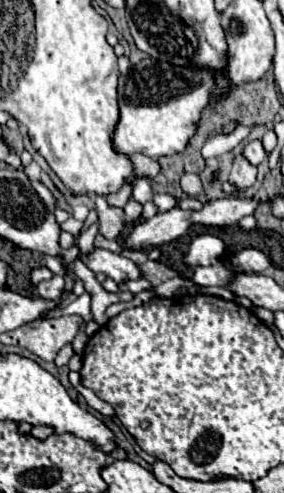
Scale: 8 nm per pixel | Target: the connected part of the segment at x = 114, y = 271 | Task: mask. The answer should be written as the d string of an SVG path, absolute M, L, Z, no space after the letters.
M94 249L90 255L80 255L80 259L94 271L94 273L104 273L106 277L114 279L118 285L132 281L132 279L140 279L144 273L142 269L132 263L128 257L110 253L106 249Z

